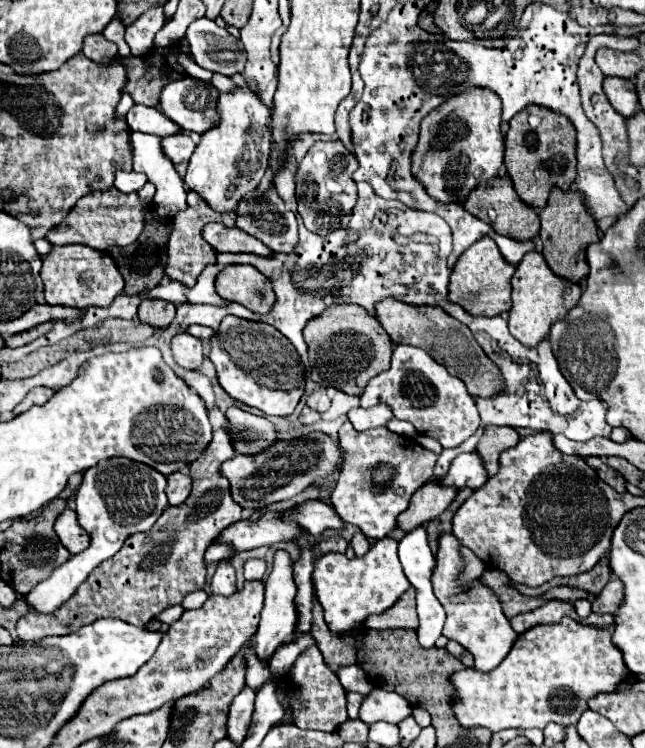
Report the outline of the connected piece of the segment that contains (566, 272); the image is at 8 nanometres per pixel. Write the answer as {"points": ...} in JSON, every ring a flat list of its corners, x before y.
{"points":[[552,190,546,208,540,210,540,238,544,242,544,260,548,262,548,268,554,270,560,278,570,280,570,282,580,282,588,274,588,264,586,264,586,246,592,242,600,240,598,226,594,218,586,212,582,204,582,194,570,190]]}

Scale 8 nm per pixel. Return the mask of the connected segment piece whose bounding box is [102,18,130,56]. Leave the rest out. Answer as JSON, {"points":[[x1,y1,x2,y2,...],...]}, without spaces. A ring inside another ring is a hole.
{"points":[[114,18,114,20,106,26,106,30,102,32,106,40,110,40,110,42,114,42,114,44,118,46,118,54,120,54,120,56,128,56,128,54,130,54,130,48,128,48,128,44,126,44,126,40,124,40,124,30,126,30,124,24,122,24,118,18]]}

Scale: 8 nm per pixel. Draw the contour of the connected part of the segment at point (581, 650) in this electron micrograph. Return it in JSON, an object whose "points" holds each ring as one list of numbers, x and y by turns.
{"points":[[562,618,562,622,558,624,534,626,526,634,518,636,510,654,504,658,504,662,496,670,482,672,476,668,464,668,452,674,450,678,454,686,452,710,456,720,460,722,462,728,482,726,492,732,500,732,504,728,544,730,548,722,556,722,560,726,576,724,580,714,588,710,586,702,590,698,594,698,600,692,612,692,628,674,622,660,622,652,612,644,612,632,614,632,614,626,608,626,608,628,582,626,572,618]]}

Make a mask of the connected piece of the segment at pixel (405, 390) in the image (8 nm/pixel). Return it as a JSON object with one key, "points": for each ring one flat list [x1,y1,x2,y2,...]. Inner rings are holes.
{"points":[[398,344,392,352,390,370,374,376,364,394,360,396,362,408,372,408,376,404,386,404,392,408,394,418,414,424,418,434,436,438,442,448,454,448,472,436,480,426,480,416,474,398,468,394,464,382,432,360,424,350,416,346]]}

